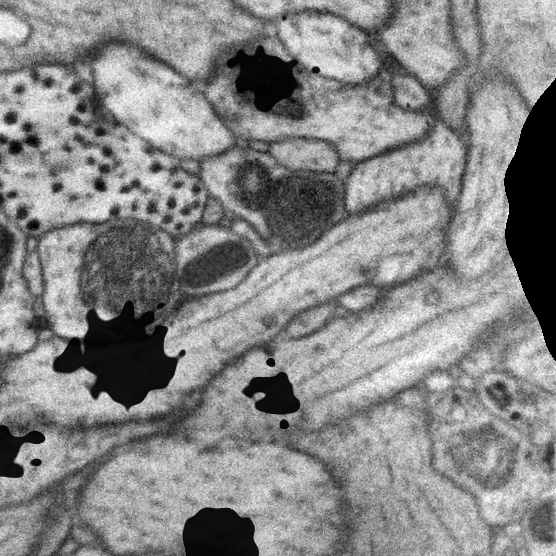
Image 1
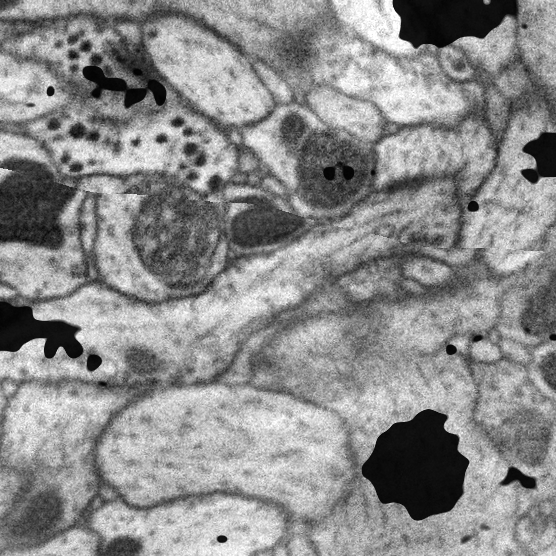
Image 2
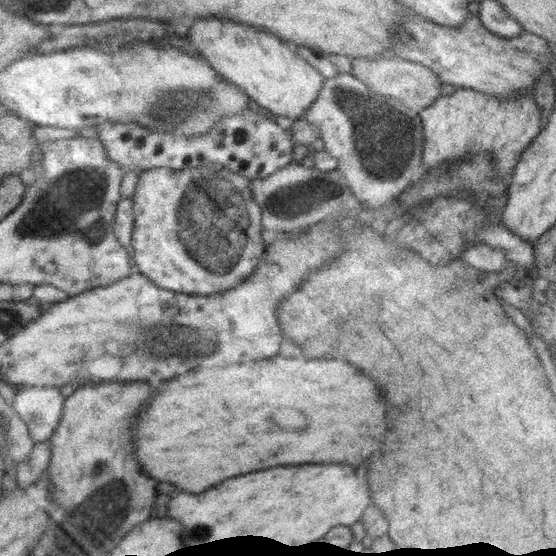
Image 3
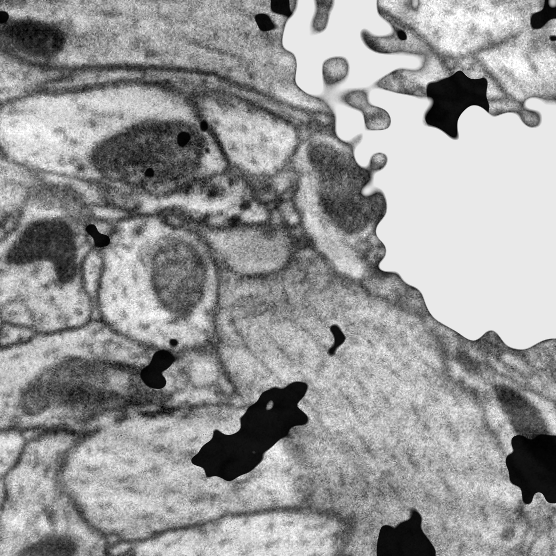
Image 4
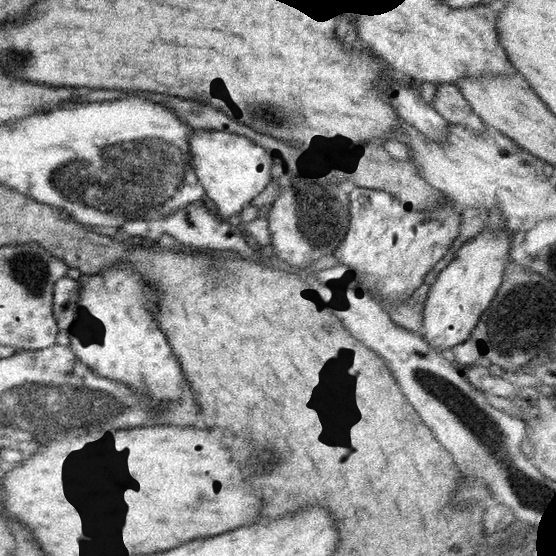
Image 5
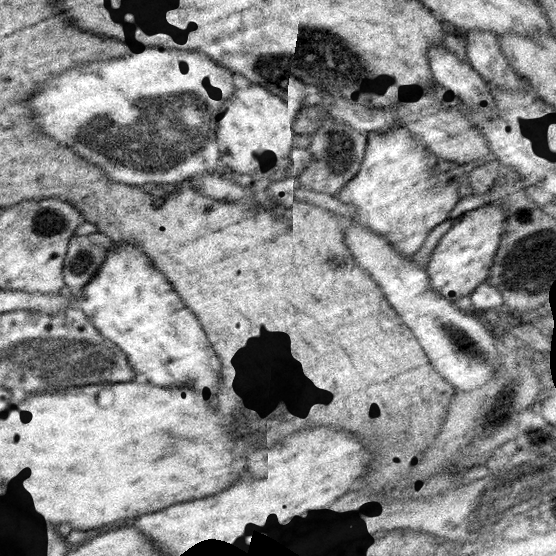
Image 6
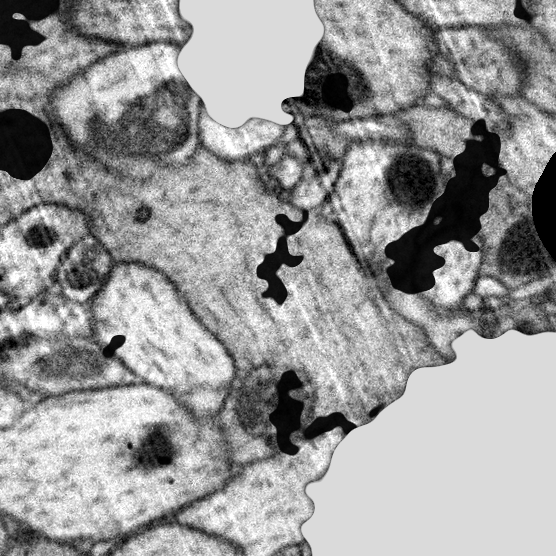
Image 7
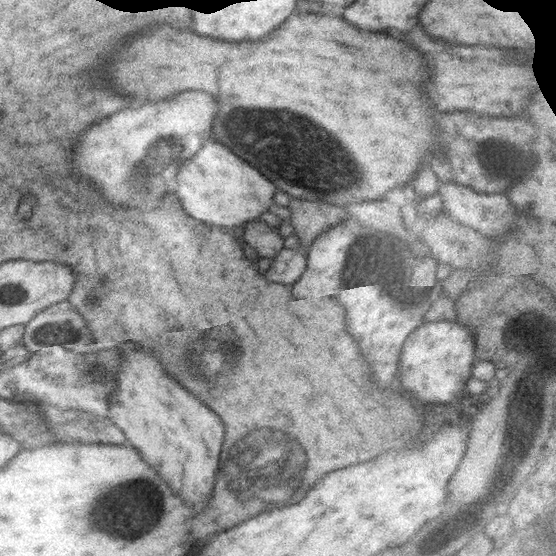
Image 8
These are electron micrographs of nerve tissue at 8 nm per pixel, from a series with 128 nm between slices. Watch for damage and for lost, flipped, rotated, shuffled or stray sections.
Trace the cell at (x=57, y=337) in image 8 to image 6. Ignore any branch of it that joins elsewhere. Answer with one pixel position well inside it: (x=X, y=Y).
(x=85, y=253)

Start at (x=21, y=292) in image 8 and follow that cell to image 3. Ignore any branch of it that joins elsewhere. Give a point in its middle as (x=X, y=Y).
(x=63, y=235)

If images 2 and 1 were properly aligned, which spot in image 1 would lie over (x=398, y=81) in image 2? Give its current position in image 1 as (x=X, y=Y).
(x=360, y=117)

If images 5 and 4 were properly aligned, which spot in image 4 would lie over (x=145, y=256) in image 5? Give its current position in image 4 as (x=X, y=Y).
(x=178, y=235)

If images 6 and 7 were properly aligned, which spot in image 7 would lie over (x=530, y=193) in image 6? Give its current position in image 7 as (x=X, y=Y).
(x=514, y=179)

